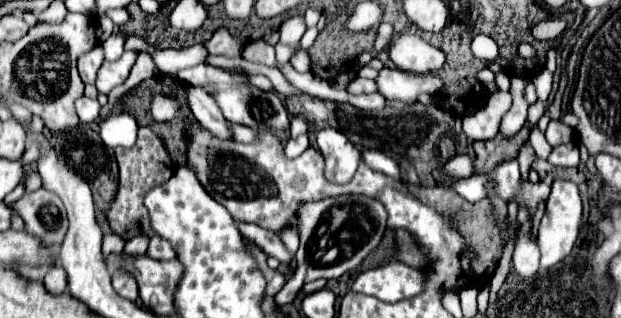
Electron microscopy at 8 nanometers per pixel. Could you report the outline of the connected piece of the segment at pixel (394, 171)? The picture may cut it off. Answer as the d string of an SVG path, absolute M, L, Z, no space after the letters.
M363 151L361 157L363 157L363 163L367 163L367 167L371 167L371 169L375 169L379 173L385 173L385 175L389 175L393 179L401 179L401 171L399 171L397 161L383 155L381 151Z

